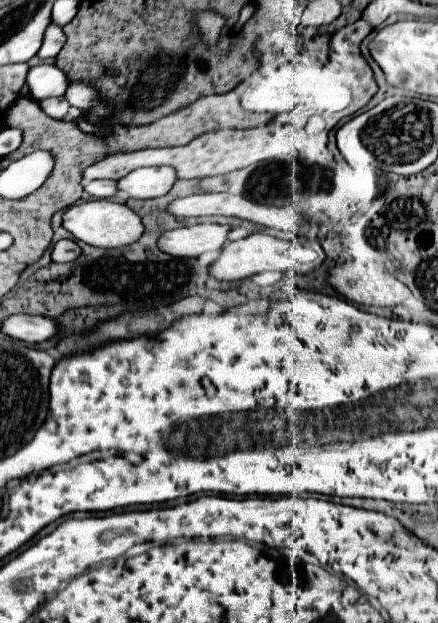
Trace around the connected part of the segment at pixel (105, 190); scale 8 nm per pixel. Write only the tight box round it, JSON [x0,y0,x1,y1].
[85,180,117,198]

